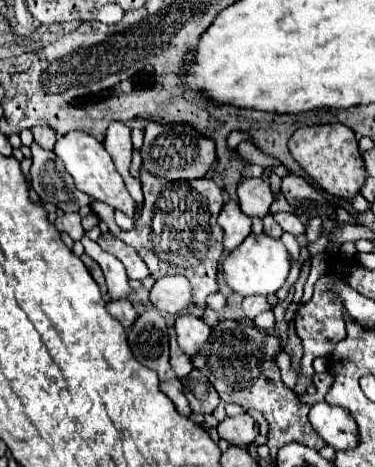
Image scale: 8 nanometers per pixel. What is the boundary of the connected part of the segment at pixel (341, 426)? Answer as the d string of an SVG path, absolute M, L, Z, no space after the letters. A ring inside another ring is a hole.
M324 401L314 403L310 409L310 423L316 433L322 435L322 439L336 451L358 445L358 427L354 425L350 413L342 407L332 407Z

